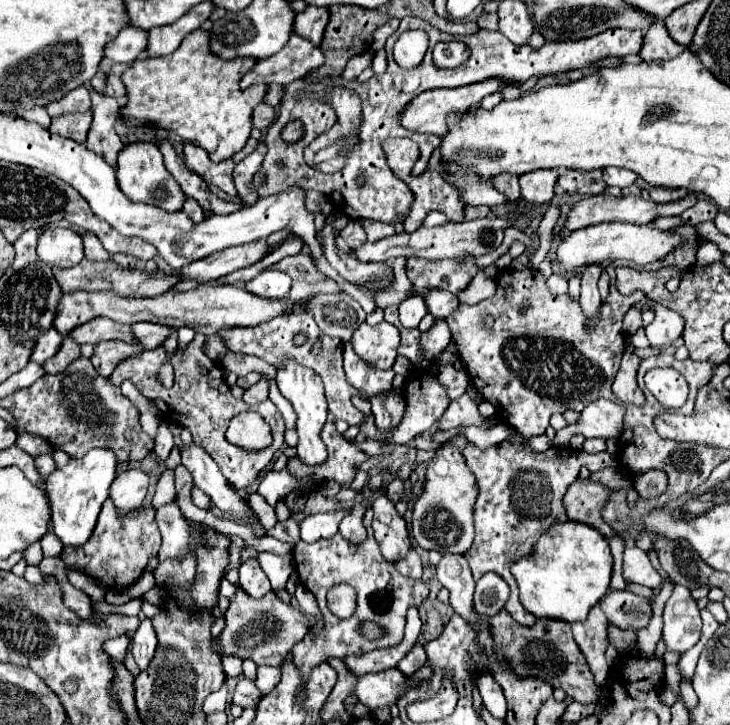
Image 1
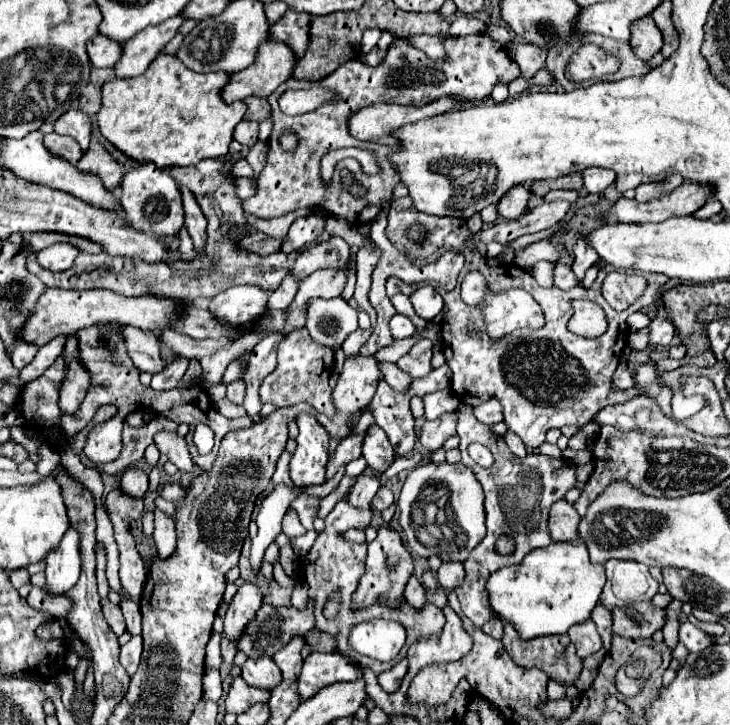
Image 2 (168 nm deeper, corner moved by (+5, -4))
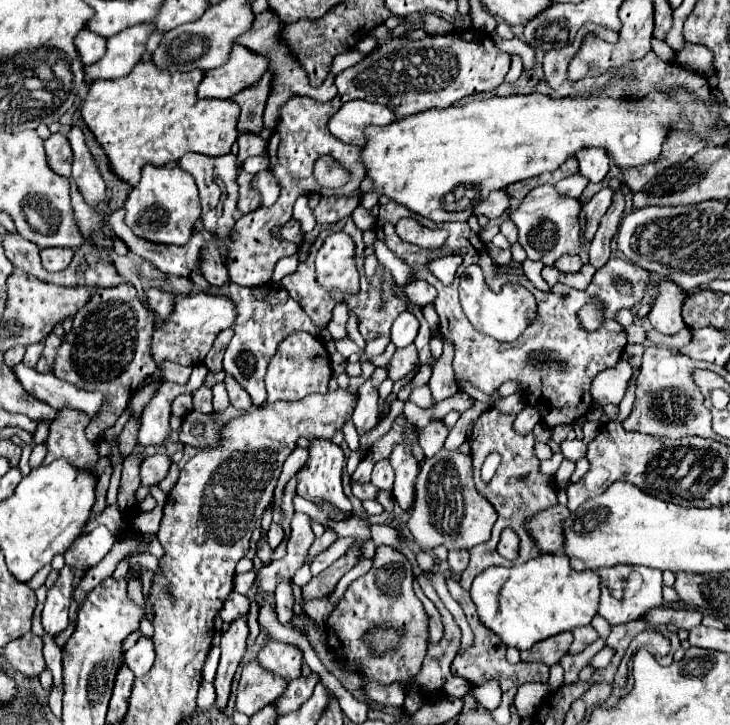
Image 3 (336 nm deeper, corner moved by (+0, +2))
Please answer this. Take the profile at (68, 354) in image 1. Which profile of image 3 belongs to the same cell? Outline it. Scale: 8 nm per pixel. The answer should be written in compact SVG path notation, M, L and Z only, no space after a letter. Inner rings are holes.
M39 342L39 344L31 344L31 346L27 346L27 352L25 352L25 358L23 358L23 364L29 366L29 368L35 368L37 362L39 362L39 358L41 358L41 354L43 354L43 346L45 346L45 342Z

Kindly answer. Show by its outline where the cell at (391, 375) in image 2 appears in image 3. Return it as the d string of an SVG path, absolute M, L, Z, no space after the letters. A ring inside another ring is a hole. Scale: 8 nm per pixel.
M390 342L387 345L385 351L381 355L372 358L371 361L376 367L386 368L387 364L389 363L395 351L396 351L396 346L392 342Z

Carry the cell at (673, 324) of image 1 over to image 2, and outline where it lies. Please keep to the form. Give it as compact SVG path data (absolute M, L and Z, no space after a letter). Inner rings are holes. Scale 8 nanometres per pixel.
M654 318L650 322L650 342L652 344L660 344L660 346L668 346L670 340L674 336L674 324L670 320L662 320L662 318Z

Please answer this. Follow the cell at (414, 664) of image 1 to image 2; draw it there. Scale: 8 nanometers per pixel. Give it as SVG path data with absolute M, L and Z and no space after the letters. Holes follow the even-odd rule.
M402 660L402 662L398 662L394 668L378 674L378 684L382 686L384 692L390 692L390 694L392 694L392 692L398 690L402 678L406 676L406 670L408 670L408 668L406 668L406 660Z

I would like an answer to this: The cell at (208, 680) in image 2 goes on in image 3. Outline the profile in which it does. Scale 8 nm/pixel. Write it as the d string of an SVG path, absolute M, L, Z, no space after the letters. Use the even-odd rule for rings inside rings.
M213 646L213 648L211 648L211 654L207 656L205 668L203 668L203 680L205 680L205 682L213 682L213 680L215 680L217 664L219 664L219 646Z

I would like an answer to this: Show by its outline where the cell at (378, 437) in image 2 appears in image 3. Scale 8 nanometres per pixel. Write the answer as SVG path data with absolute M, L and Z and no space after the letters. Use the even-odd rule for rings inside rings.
M383 460L383 462L377 462L375 468L373 468L373 476L371 476L371 482L379 488L379 490L391 490L391 482L395 480L395 474L391 470L391 462L389 460Z

